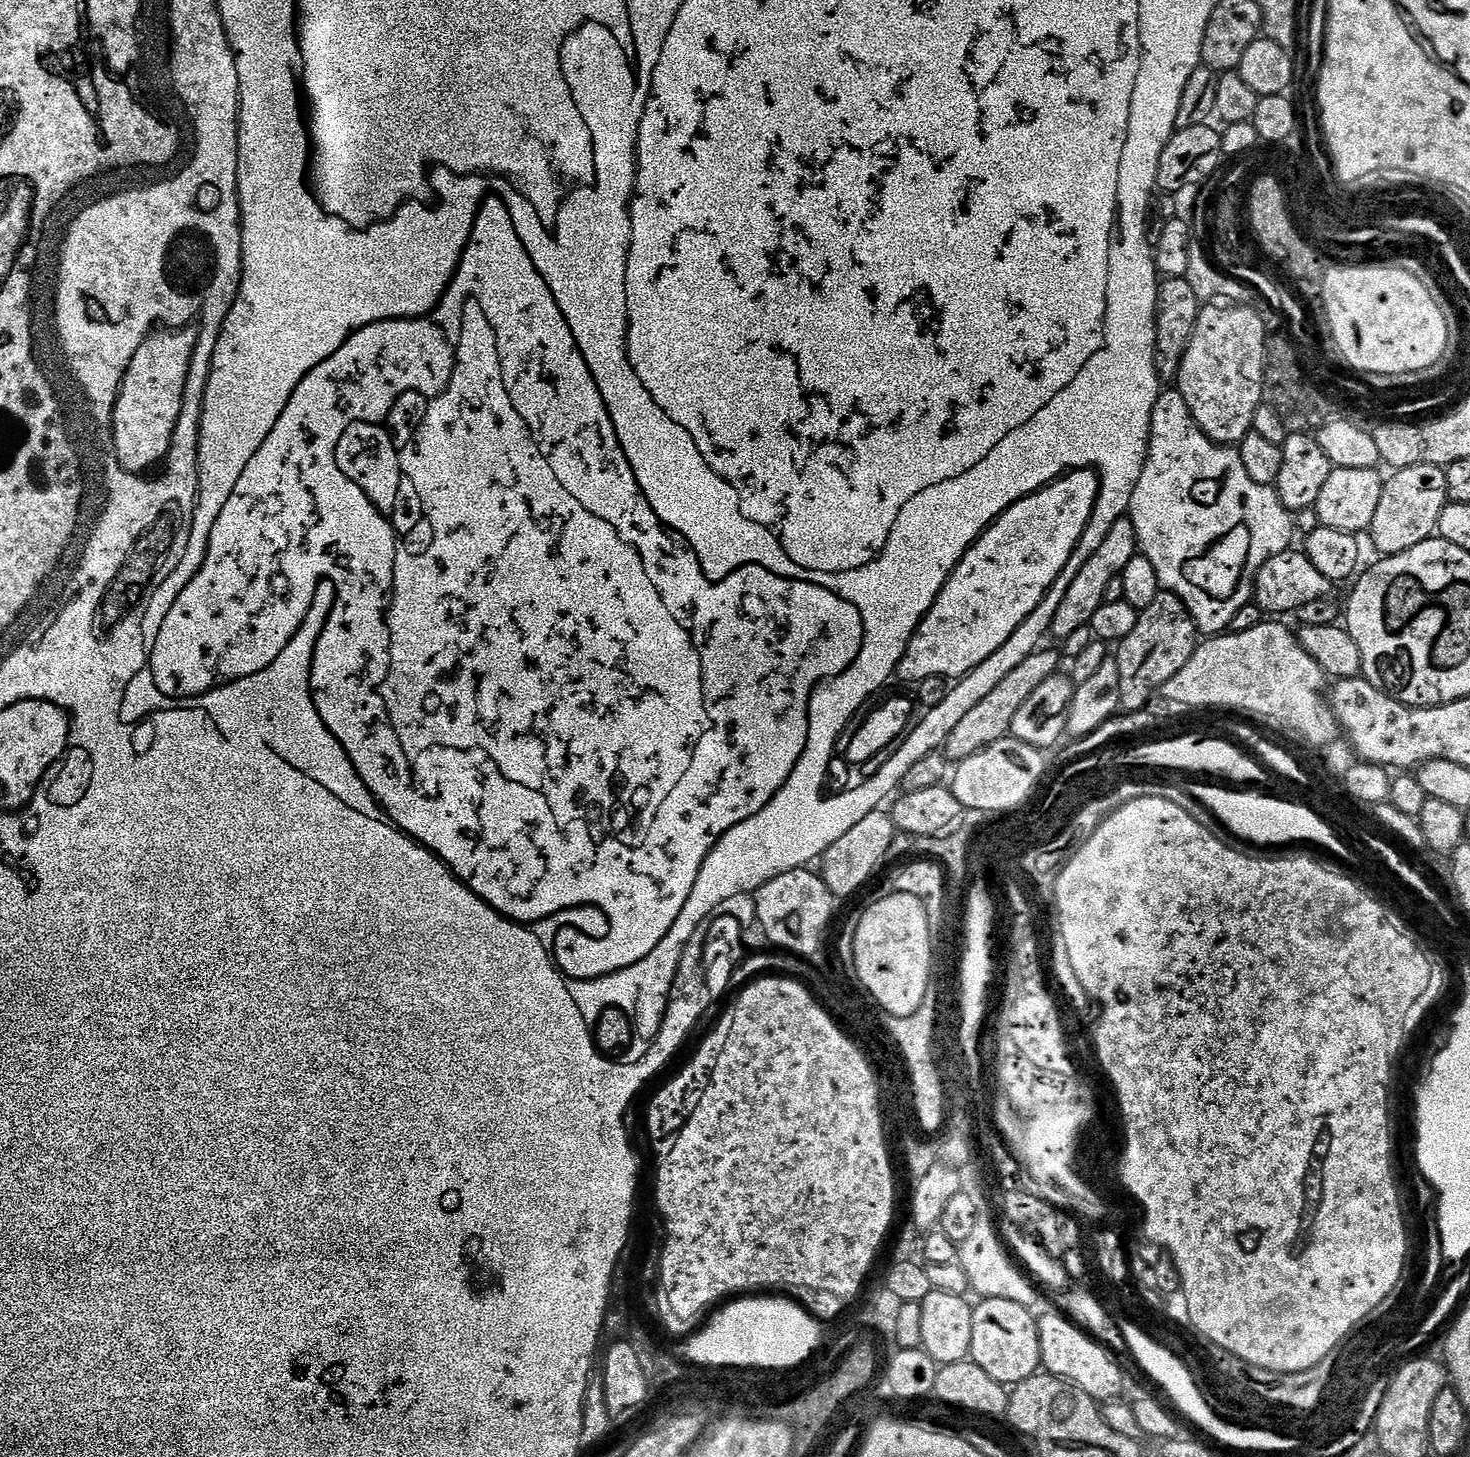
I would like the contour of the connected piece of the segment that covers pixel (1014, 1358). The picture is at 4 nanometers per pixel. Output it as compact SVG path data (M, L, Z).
M1002 1298L981 1299L972 1309L974 1334L970 1334L971 1360L994 1382L1015 1386L1037 1375L1041 1371L1040 1325L1029 1309L1018 1306L1018 1302L1006 1302Z

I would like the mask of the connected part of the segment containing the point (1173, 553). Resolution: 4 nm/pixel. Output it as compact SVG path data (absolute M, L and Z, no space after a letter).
M1179 390L1171 391L1161 391L1160 397L1154 402L1146 466L1142 470L1142 478L1138 478L1138 490L1134 490L1134 498L1128 507L1128 516L1136 531L1136 542L1139 551L1148 559L1150 566L1154 566L1161 589L1165 592L1172 592L1178 598L1182 598L1182 602L1190 610L1196 627L1201 633L1220 634L1231 625L1234 614L1238 614L1238 610L1242 610L1242 606L1253 603L1258 570L1262 570L1262 566L1270 558L1274 558L1274 554L1282 554L1289 551L1291 544L1288 543L1291 542L1292 536L1294 537L1294 516L1293 513L1282 506L1275 487L1262 486L1258 482L1254 482L1254 478L1250 478L1250 474L1246 474L1246 466L1242 466L1242 458L1239 451L1235 447L1226 444L1215 444L1200 429L1198 422L1190 414L1190 410L1186 406L1186 398L1182 398Z

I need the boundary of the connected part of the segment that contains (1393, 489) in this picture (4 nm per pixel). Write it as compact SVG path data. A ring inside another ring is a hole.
M1438 464L1397 468L1384 481L1382 499L1370 529L1372 544L1381 557L1396 556L1400 552L1418 546L1424 540L1433 539L1440 526L1442 510L1450 502L1446 490L1446 474Z

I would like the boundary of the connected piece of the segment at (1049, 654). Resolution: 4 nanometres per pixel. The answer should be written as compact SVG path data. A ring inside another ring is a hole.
M1048 647L1037 648L1036 652L1030 654L1030 658L1022 661L988 697L982 698L982 702L978 702L978 706L974 706L974 710L967 712L958 721L958 726L954 726L954 730L950 730L950 738L946 738L942 749L948 761L965 760L974 754L978 754L994 742L1009 739L1014 714L1018 714L1019 708L1026 703L1026 698L1030 698L1030 694L1034 694L1034 690L1038 690L1038 686L1042 686L1042 682L1046 682L1046 678L1055 676L1061 671L1061 653L1057 649L1056 653L1054 649Z

